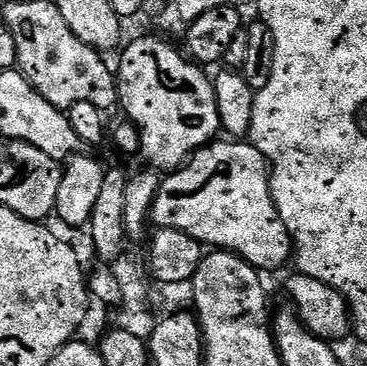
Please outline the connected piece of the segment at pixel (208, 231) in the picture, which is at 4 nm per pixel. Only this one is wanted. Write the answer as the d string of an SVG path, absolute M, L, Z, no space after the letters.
M221 140L196 151L183 166L171 171L161 181L158 196L152 205L151 221L157 227L169 226L194 236L208 248L220 252L236 254L245 258L257 271L276 270L279 266L289 265L293 257L292 238L288 235L286 224L280 219L278 208L272 199L270 167L262 152L248 140Z

